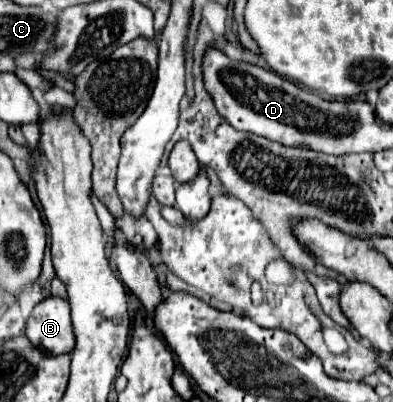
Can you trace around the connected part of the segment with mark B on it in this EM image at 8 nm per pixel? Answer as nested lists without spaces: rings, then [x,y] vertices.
[[[55,296],[39,302],[27,320],[27,338],[51,356],[69,354],[75,348],[73,334],[67,300]]]

